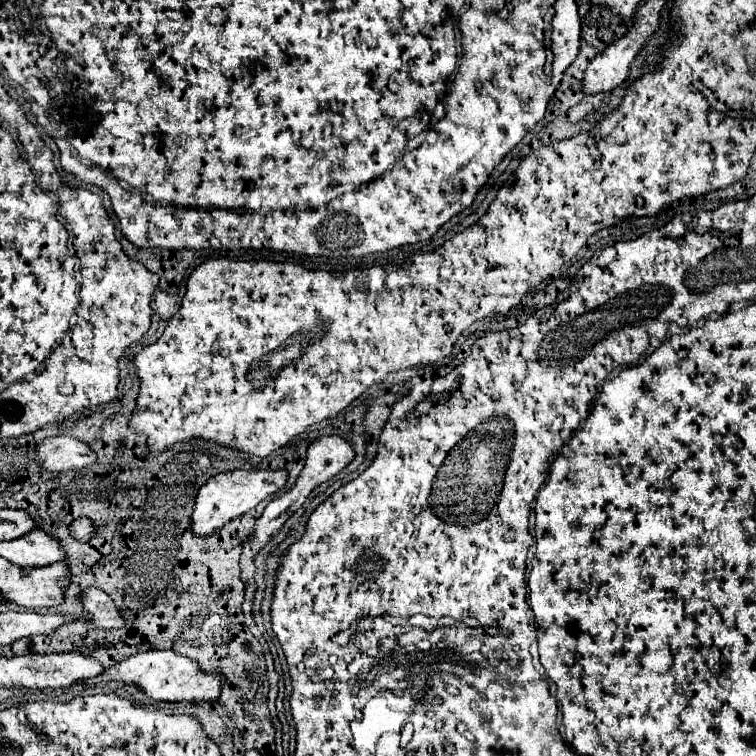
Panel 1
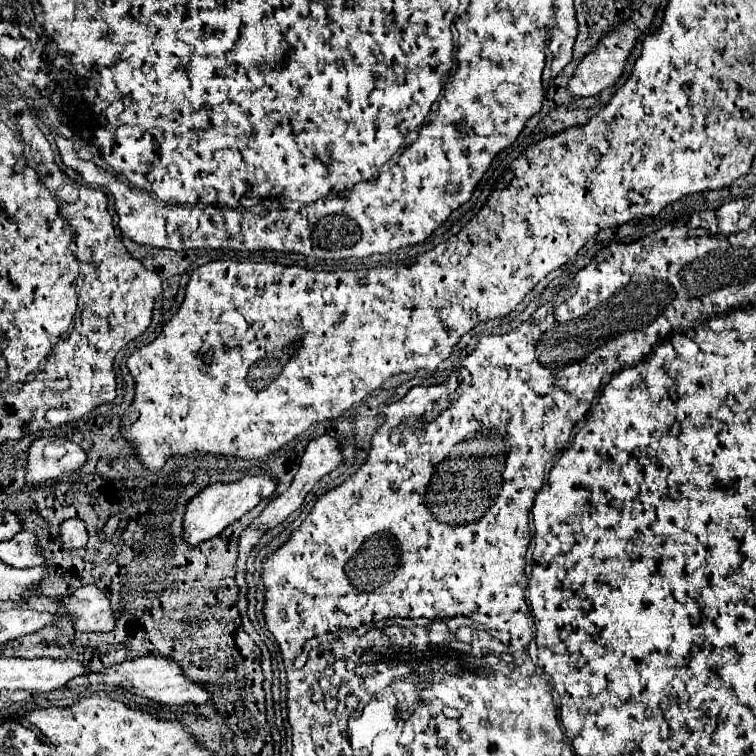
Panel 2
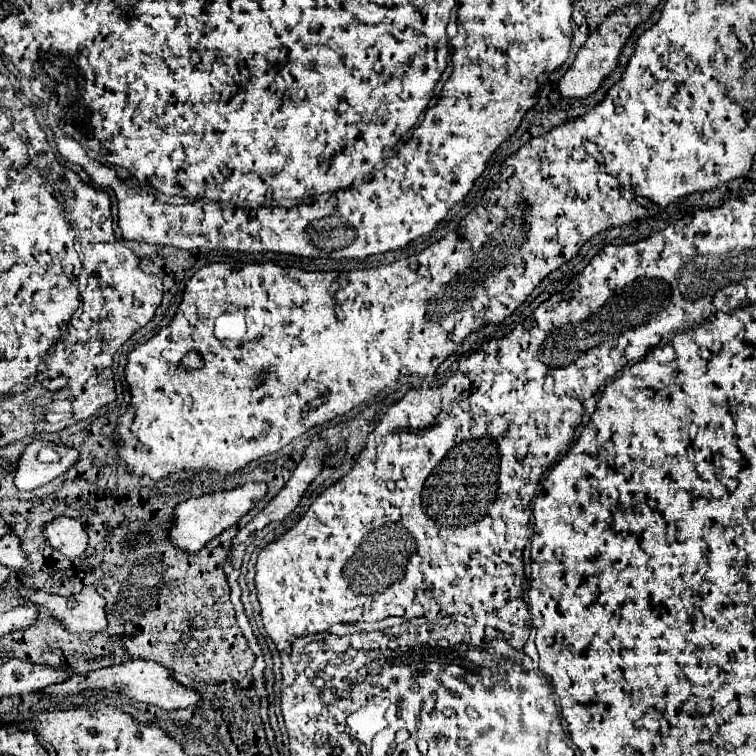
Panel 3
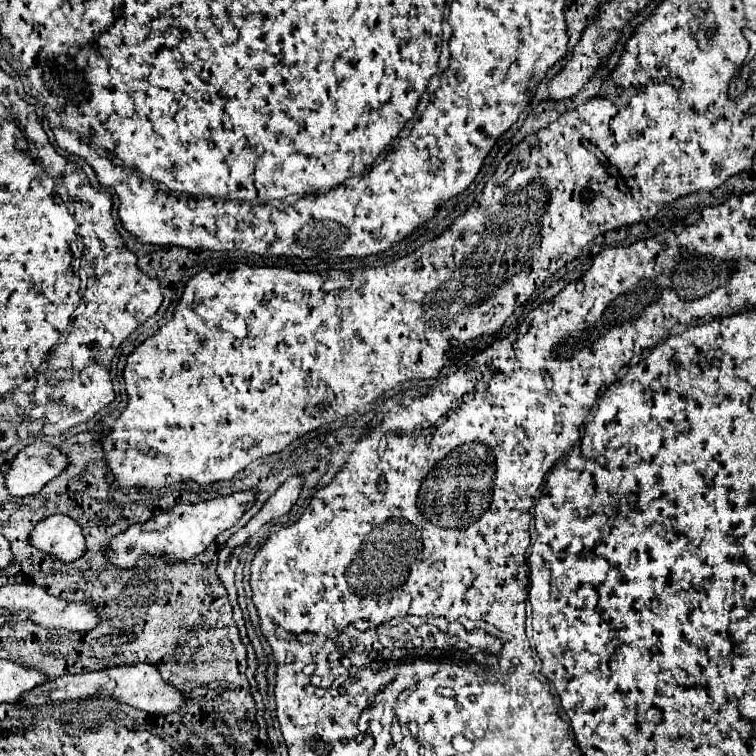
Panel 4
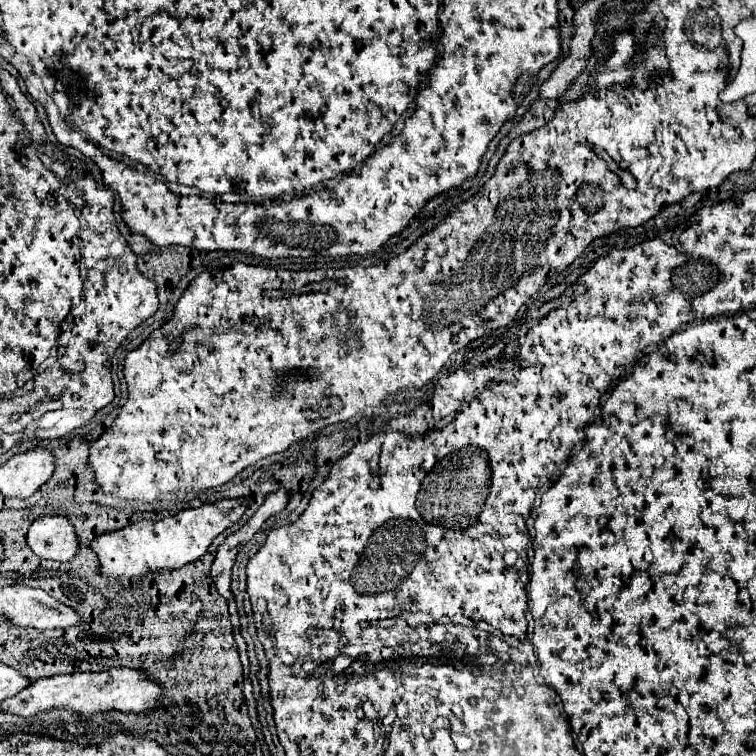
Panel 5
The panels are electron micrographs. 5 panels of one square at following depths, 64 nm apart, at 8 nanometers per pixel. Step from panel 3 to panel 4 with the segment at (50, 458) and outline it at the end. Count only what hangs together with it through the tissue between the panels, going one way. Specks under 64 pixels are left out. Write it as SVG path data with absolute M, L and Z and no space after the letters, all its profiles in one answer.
M36 440L18 452L4 474L4 486L14 498L38 494L68 464L68 458L48 442Z

